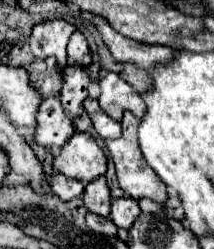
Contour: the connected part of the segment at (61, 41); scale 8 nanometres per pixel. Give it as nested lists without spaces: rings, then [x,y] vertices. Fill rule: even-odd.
[[[51,19],[45,23],[39,23],[33,27],[31,33],[31,51],[37,59],[57,57],[57,63],[61,67],[67,65],[67,41],[71,33],[75,31],[75,25],[63,21],[63,19]]]

